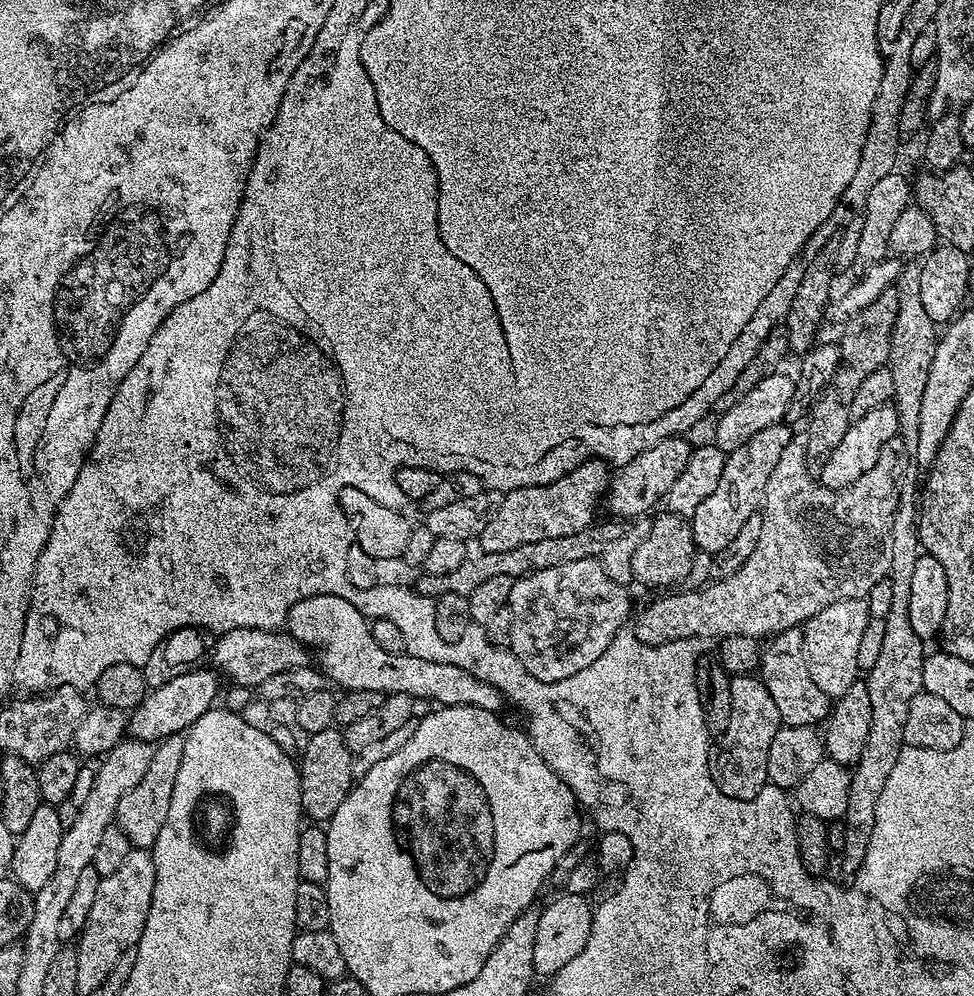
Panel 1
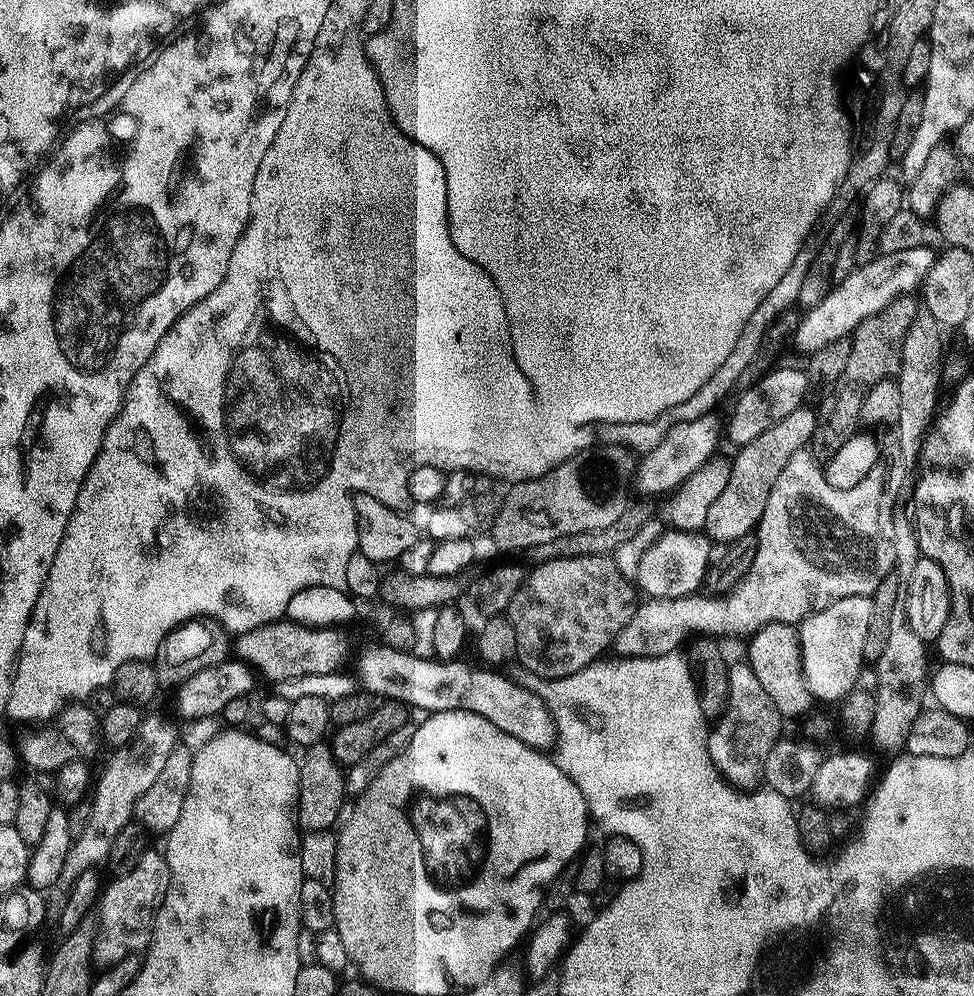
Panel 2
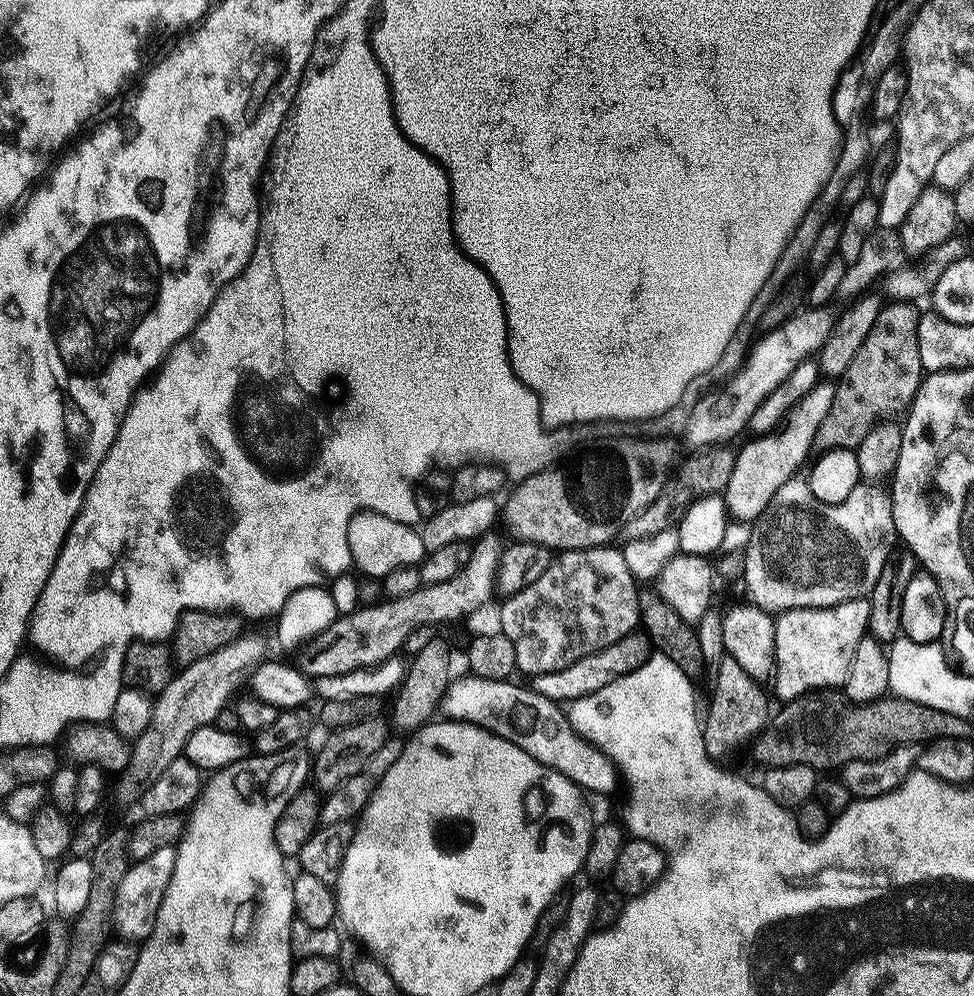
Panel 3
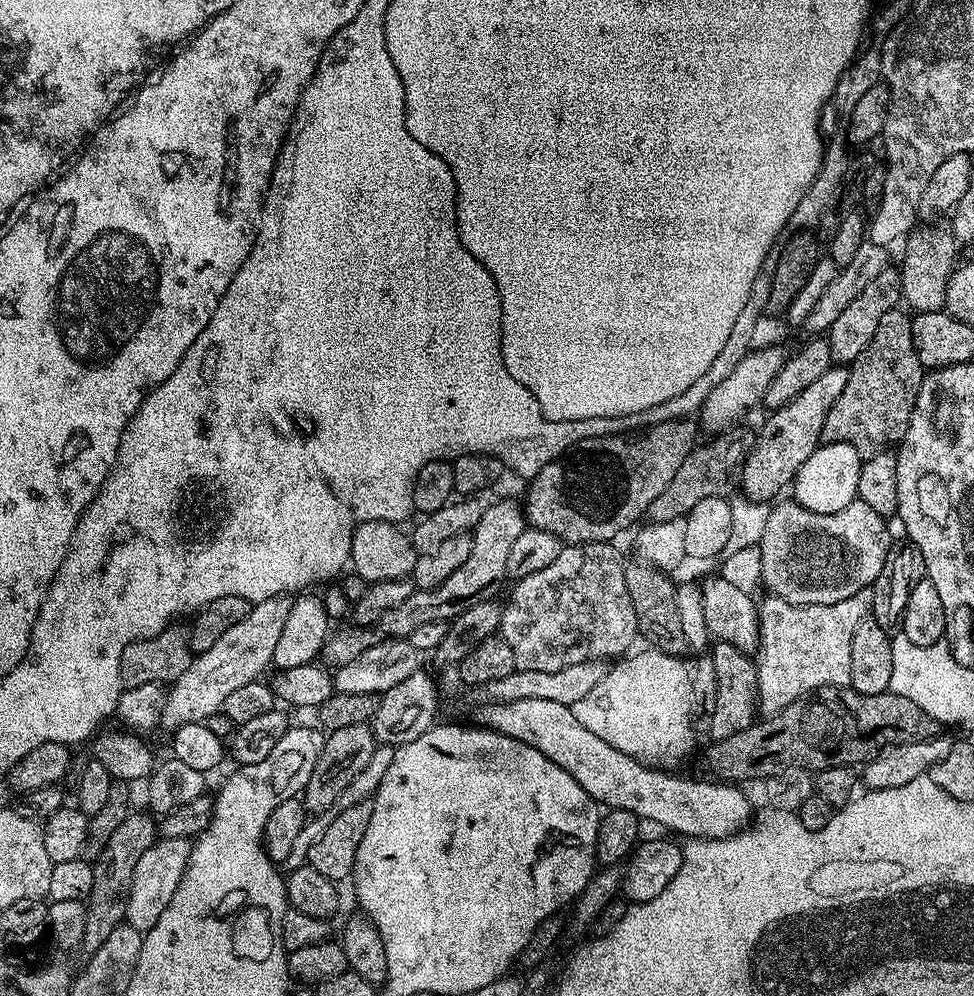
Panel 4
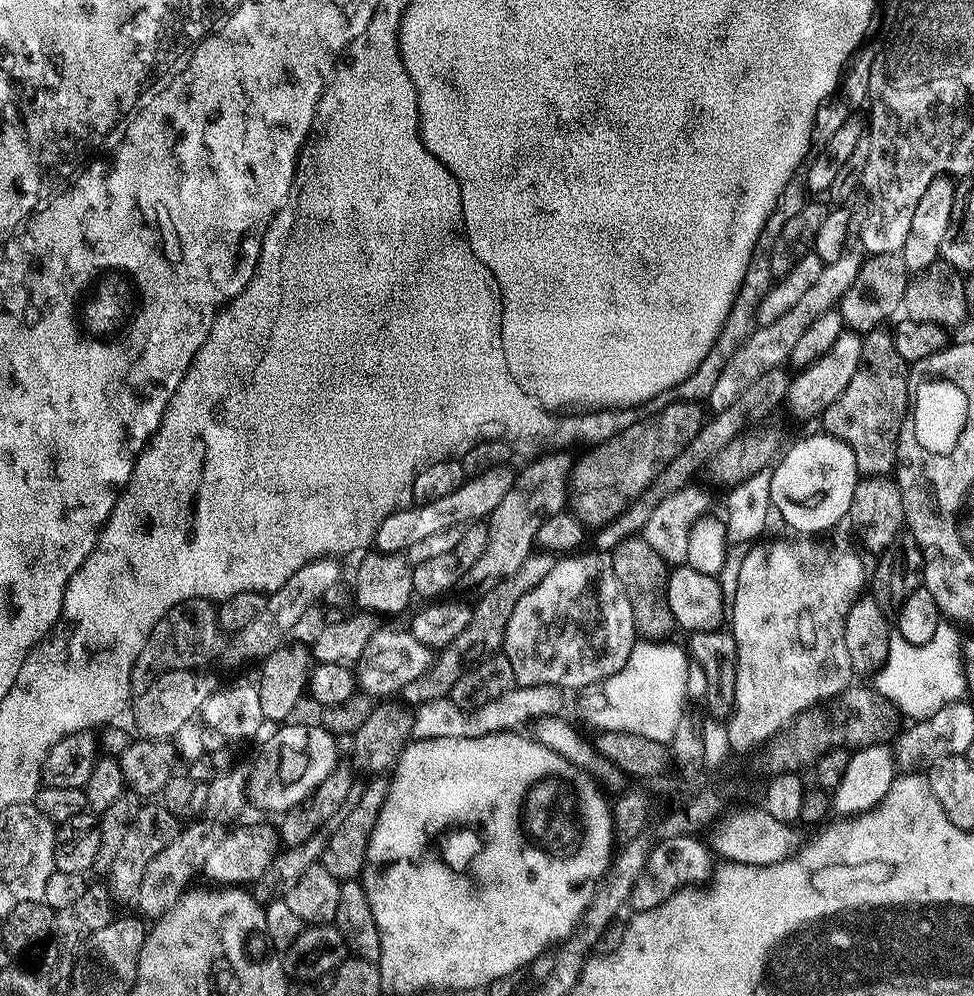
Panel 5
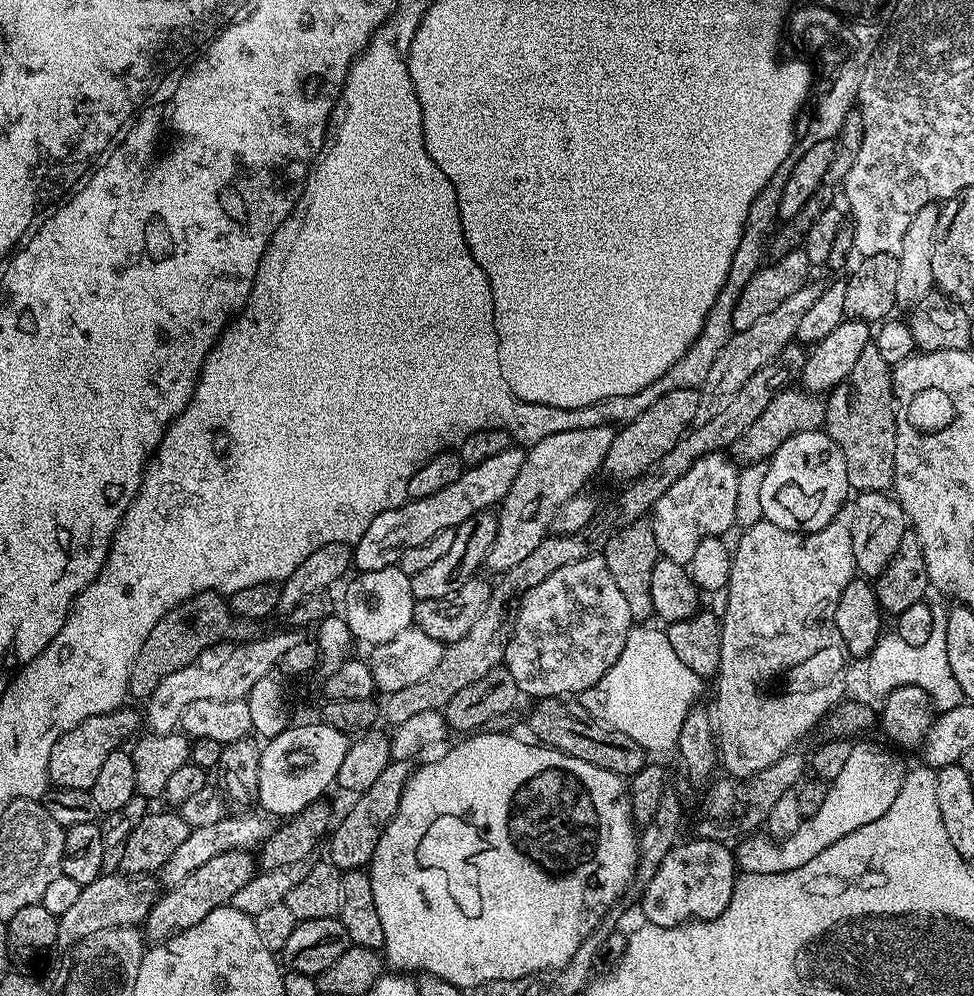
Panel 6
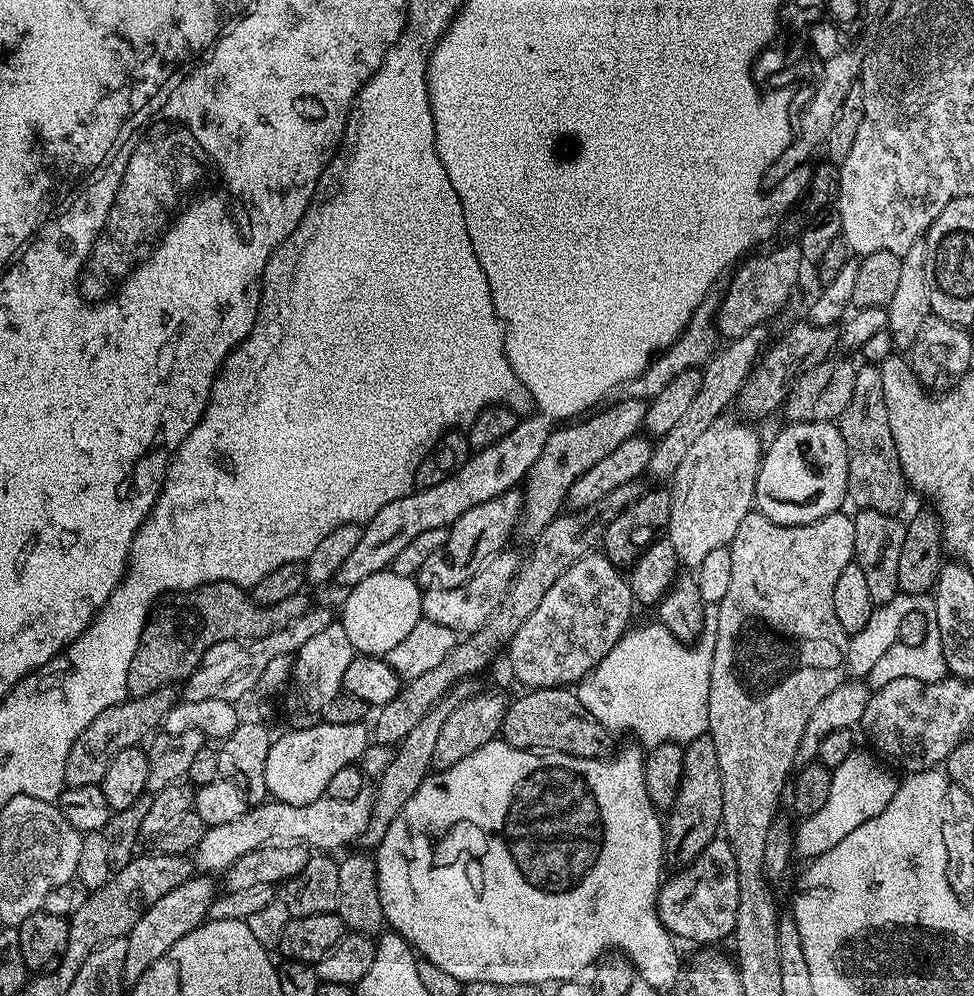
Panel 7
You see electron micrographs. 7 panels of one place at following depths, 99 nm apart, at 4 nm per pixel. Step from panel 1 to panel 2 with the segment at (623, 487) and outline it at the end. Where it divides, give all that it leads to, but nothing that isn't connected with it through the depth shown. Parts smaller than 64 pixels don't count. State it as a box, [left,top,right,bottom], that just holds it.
[634,414,722,496]

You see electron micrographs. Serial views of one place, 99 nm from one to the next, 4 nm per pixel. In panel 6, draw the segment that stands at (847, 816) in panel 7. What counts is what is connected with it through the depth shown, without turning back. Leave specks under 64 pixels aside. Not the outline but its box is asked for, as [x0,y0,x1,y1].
[735,743,906,874]

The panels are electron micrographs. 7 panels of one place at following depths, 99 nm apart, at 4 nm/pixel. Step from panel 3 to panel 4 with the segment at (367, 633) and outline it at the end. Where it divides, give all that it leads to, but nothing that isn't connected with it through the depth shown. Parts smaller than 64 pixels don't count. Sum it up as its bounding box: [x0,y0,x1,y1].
[322,500,526,669]

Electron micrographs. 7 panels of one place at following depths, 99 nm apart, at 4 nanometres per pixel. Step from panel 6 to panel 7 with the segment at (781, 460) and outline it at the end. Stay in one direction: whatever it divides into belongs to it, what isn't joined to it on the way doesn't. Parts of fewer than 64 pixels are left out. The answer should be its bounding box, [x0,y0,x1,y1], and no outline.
[755,423,846,526]

